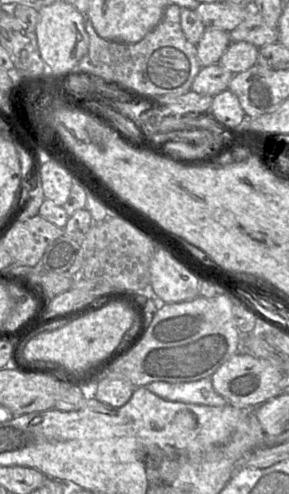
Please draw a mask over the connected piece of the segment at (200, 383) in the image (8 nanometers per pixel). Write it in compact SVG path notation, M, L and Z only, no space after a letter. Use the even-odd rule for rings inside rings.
M211 377L181 383L155 381L146 387L152 393L168 401L207 406L225 406L228 404L228 400L215 391Z

